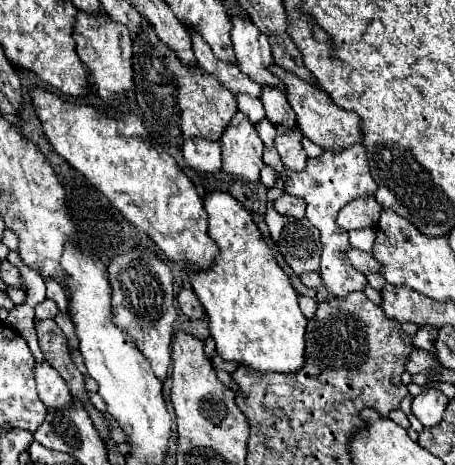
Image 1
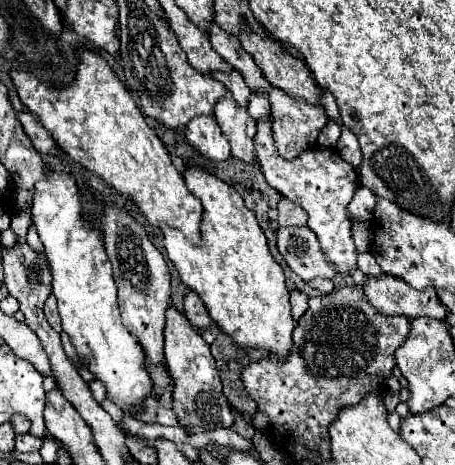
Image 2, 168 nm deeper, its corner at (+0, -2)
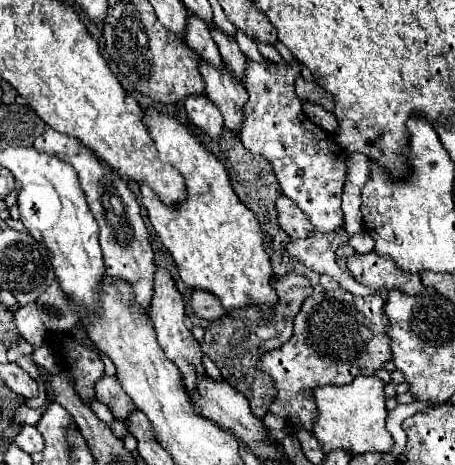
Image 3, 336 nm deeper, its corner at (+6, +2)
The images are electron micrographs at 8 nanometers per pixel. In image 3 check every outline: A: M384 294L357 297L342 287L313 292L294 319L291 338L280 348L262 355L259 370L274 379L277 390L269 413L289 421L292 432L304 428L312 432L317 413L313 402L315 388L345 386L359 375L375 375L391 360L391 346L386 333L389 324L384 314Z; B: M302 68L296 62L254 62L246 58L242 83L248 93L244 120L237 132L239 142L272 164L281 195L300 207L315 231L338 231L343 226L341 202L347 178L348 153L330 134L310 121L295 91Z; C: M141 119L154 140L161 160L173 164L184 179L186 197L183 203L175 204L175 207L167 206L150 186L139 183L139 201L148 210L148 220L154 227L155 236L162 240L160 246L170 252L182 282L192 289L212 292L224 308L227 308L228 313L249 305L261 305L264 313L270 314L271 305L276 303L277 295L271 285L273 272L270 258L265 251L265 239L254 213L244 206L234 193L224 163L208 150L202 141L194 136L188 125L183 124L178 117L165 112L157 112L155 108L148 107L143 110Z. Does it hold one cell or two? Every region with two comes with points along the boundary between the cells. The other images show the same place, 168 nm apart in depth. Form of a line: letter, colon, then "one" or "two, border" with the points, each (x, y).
A: one
B: one
C: one

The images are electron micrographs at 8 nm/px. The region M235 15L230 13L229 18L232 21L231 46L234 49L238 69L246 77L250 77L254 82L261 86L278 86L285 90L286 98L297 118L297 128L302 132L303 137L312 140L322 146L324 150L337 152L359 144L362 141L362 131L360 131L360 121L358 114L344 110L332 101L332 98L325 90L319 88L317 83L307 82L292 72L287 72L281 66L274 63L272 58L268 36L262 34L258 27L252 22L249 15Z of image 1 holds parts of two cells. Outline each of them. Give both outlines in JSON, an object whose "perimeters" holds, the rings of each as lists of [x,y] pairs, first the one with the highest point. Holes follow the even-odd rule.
{"perimeters":[[[[230,13],[232,21],[231,46],[234,49],[238,69],[246,77],[250,77],[261,86],[278,86],[285,90],[284,84],[277,76],[270,72],[270,65],[274,63],[272,58],[268,36],[262,34],[252,22],[249,15],[235,15]]],[[[276,63],[270,65],[270,72],[284,84],[286,98],[292,110],[296,113],[297,128],[300,129],[303,137],[316,142],[316,144],[322,146],[322,149],[331,150],[332,152],[361,143],[362,131],[360,131],[358,114],[344,110],[336,105],[327,92],[319,88],[317,83],[302,80],[299,76],[287,72]]]]}

